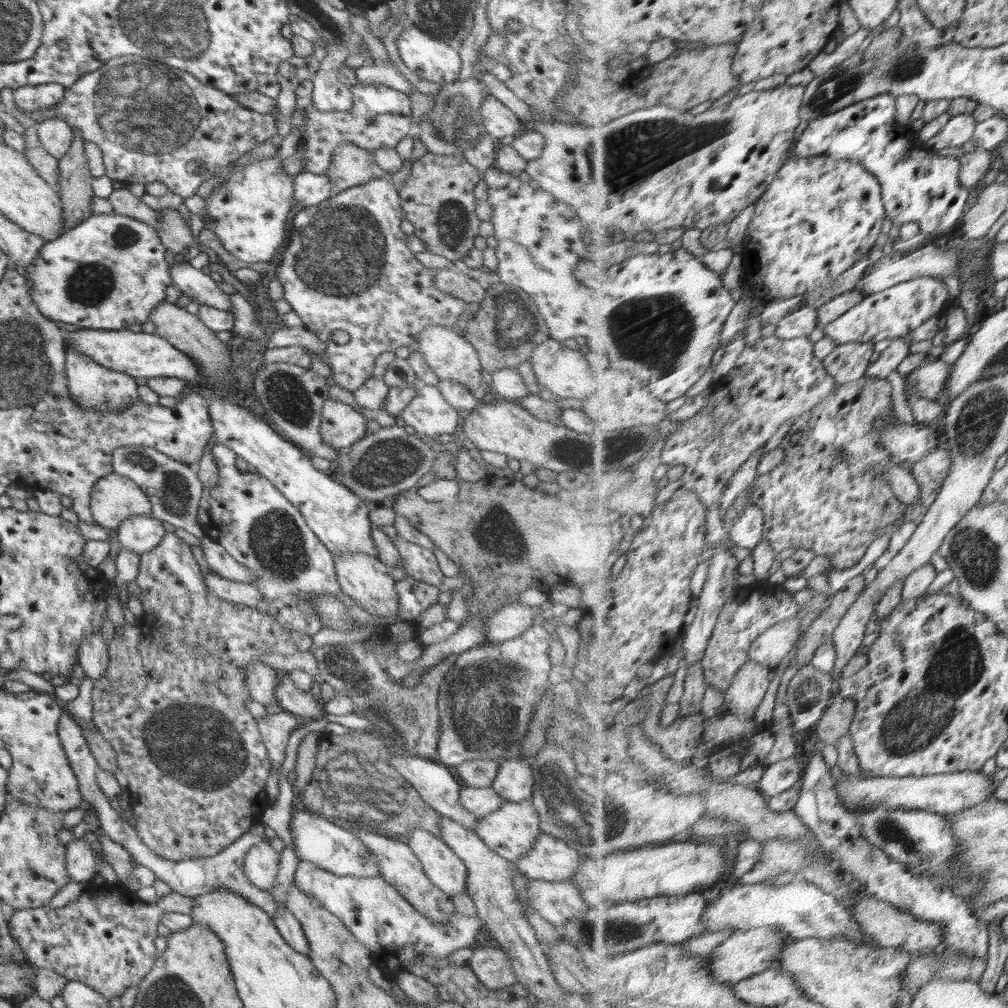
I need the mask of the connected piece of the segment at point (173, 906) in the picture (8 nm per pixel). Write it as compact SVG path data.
M89 883L84 892L75 901L66 905L66 912L60 912L60 926L70 926L72 922L81 923L81 928L52 928L50 922L52 916L50 912L38 912L38 910L17 910L14 911L7 921L8 933L12 939L19 943L19 948L25 953L25 957L34 964L35 967L47 968L57 974L63 974L68 980L85 983L86 986L97 990L108 1002L112 998L122 995L124 990L136 987L140 981L152 970L155 963L156 946L154 939L157 937L157 927L159 920L164 913L189 912L193 906L191 897L184 897L174 891L166 894L155 904L148 904L141 901L136 893L132 893L126 885Z

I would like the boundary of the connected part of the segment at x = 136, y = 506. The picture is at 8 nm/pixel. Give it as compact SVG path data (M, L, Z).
M116 472L103 475L93 486L90 510L97 524L115 531L128 517L152 515L151 502L144 491Z

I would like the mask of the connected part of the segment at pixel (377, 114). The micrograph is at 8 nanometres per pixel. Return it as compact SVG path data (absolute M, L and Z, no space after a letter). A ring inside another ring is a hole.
M341 65L337 70L339 81L346 85L352 93L353 105L350 110L320 112L308 96L310 80L306 79L294 90L296 108L304 111L307 116L305 122L305 166L304 170L316 175L324 175L333 163L335 150L343 144L352 143L354 146L372 152L377 148L395 148L396 144L408 134L413 133L415 125L412 122L412 108L410 97L399 90L384 85L363 85L357 79L355 69Z

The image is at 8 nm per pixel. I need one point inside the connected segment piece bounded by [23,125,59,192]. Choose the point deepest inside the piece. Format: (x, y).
(45, 165)

